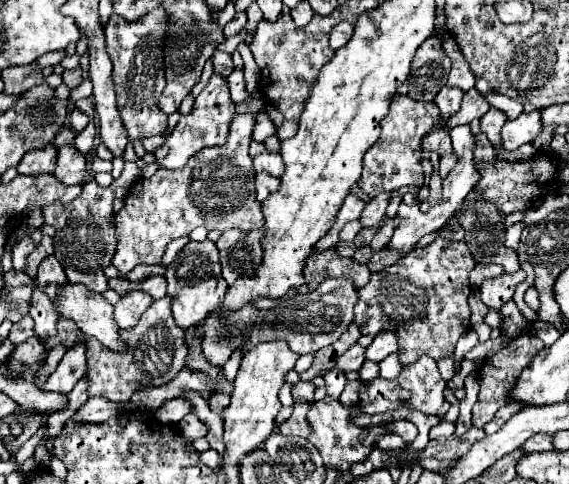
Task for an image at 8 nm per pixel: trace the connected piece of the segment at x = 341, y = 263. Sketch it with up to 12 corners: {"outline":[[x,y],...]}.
{"outline":[[334,249],[312,251],[304,265],[312,289],[326,277],[370,279],[366,265],[340,257]]}

